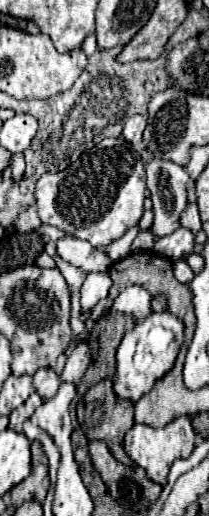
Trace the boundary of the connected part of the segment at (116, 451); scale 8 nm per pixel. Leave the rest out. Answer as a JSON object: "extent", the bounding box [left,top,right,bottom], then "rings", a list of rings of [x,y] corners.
{"extent":[78,380,134,466],"rings":[[[102,380],[100,384],[92,386],[86,396],[84,396],[84,414],[80,414],[78,422],[80,426],[84,426],[86,438],[88,440],[104,440],[112,452],[112,456],[122,462],[124,466],[130,466],[132,460],[126,456],[124,448],[122,448],[122,438],[126,434],[128,428],[132,428],[134,418],[132,418],[132,402],[130,400],[118,400],[112,394],[112,382],[110,380]]]}

